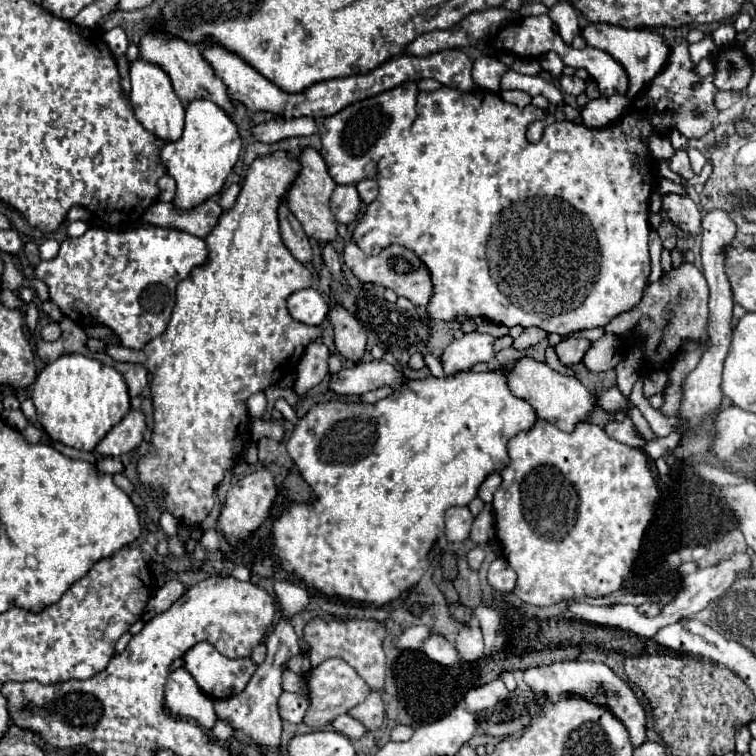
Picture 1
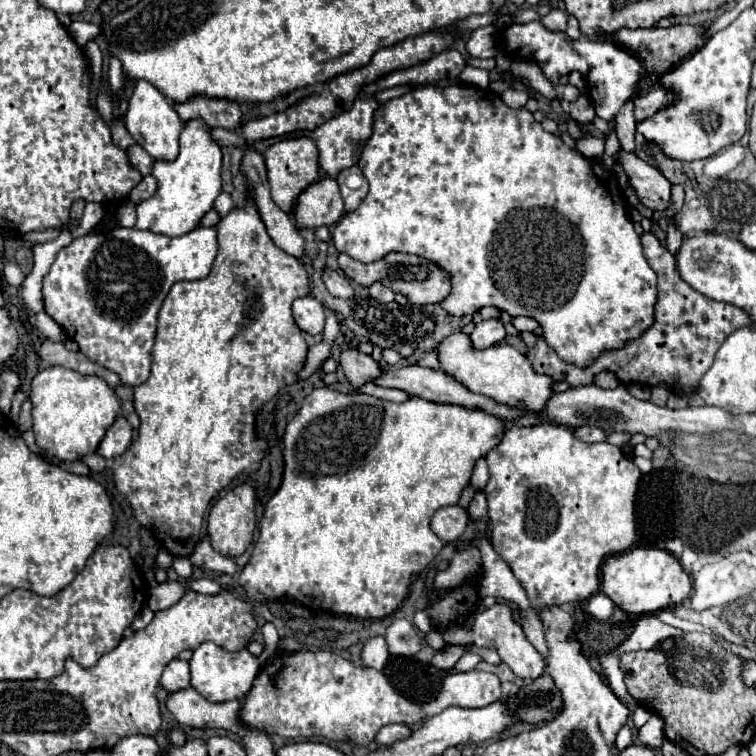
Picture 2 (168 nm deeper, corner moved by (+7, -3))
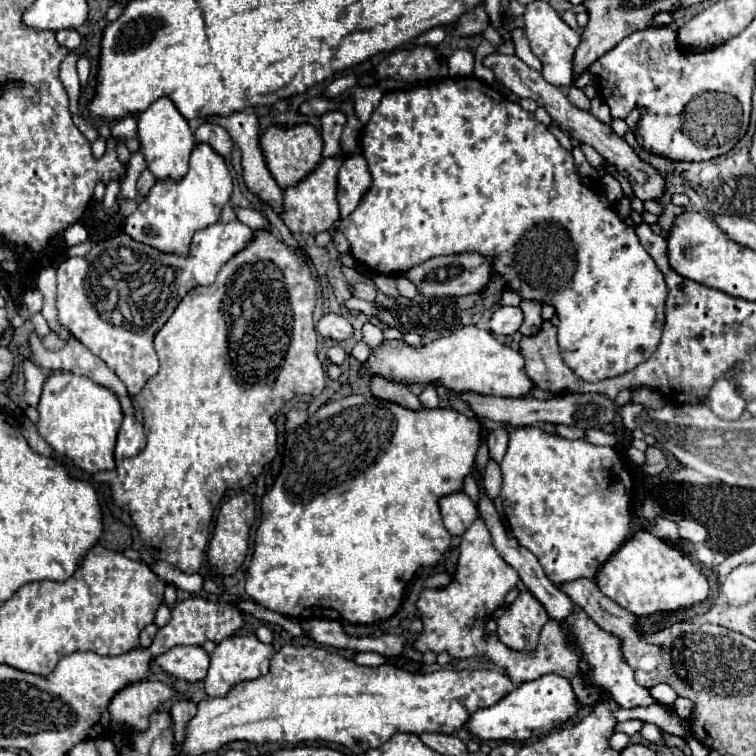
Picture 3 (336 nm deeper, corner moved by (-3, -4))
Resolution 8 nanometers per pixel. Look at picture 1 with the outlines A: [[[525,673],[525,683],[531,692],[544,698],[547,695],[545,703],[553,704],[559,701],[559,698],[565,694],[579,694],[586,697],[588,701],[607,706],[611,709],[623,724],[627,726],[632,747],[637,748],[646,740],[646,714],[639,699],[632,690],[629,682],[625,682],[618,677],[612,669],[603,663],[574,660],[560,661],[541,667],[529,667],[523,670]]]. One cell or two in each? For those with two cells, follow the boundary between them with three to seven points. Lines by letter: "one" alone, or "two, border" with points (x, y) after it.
A: one

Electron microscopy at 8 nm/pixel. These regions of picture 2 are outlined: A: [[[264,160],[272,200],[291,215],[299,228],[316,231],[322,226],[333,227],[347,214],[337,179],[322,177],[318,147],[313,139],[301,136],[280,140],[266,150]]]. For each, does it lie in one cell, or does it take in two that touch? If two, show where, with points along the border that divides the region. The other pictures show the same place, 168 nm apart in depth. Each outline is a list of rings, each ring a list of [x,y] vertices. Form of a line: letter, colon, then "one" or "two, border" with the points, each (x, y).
A: two, border (322, 178), (312, 183), (299, 194), (291, 214)

